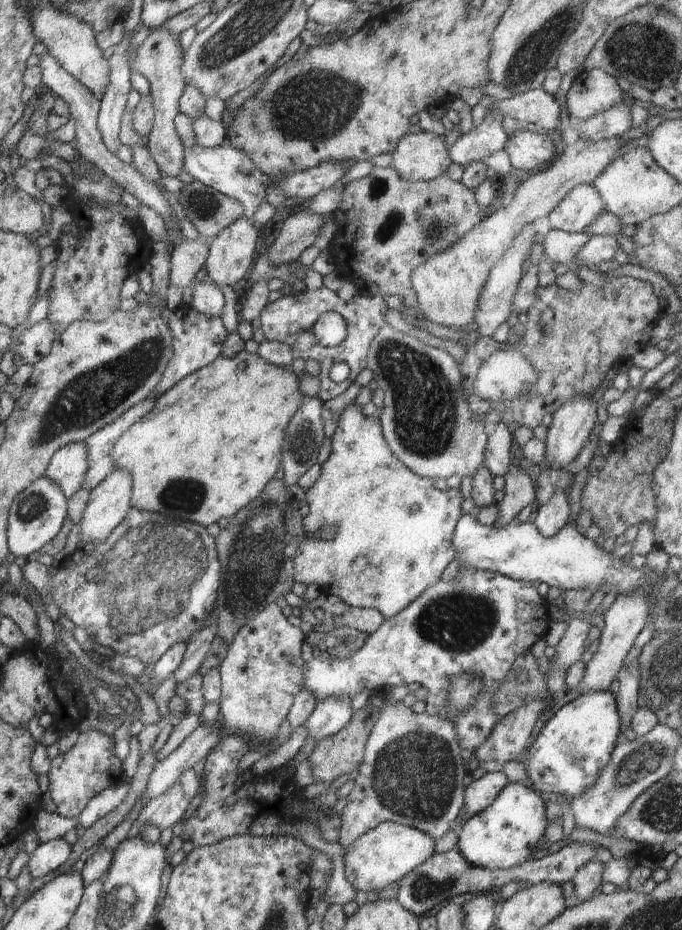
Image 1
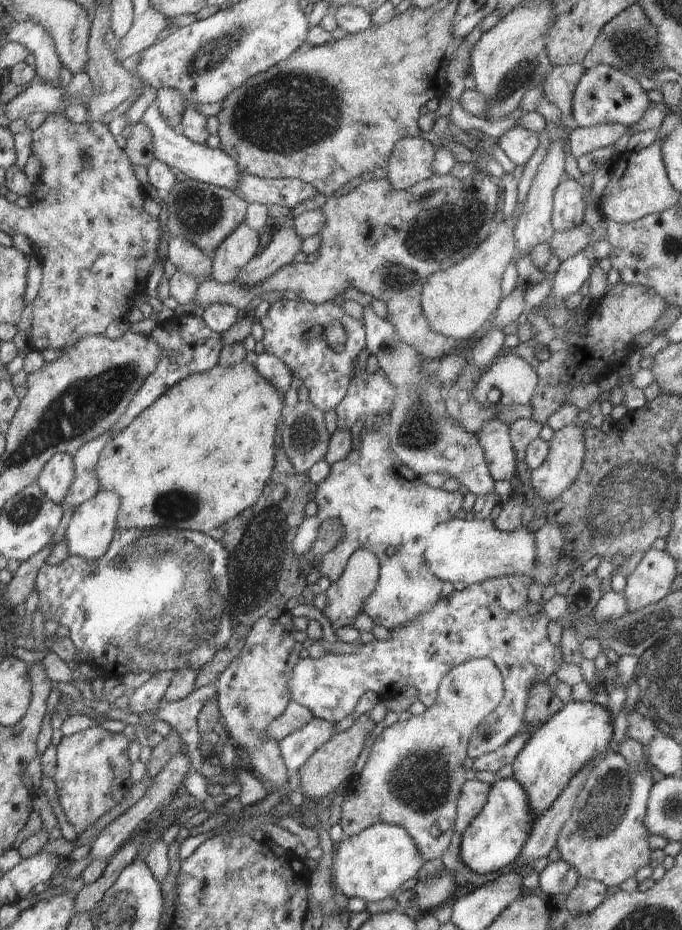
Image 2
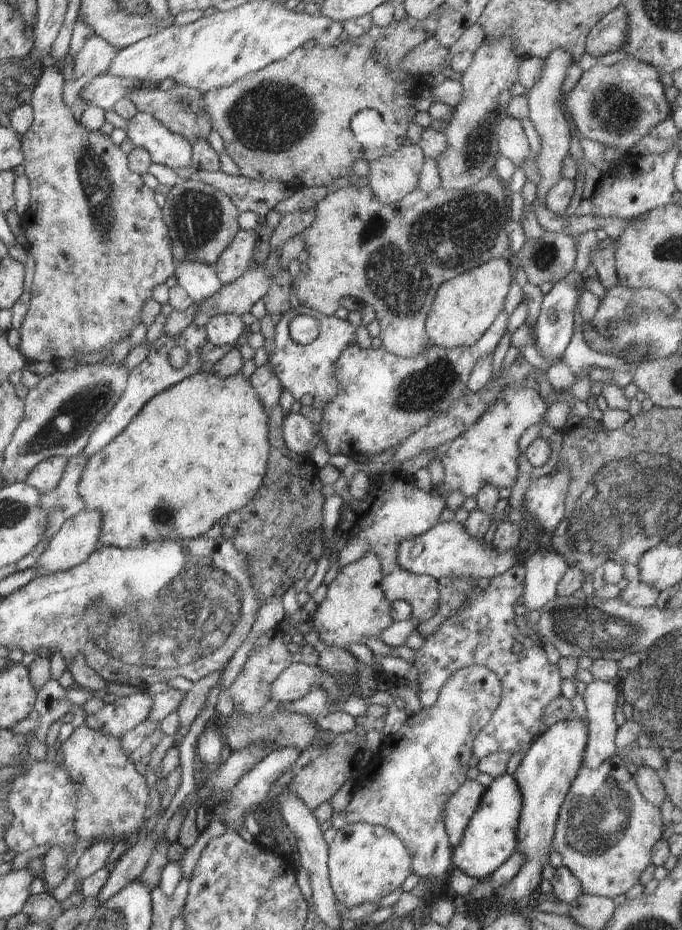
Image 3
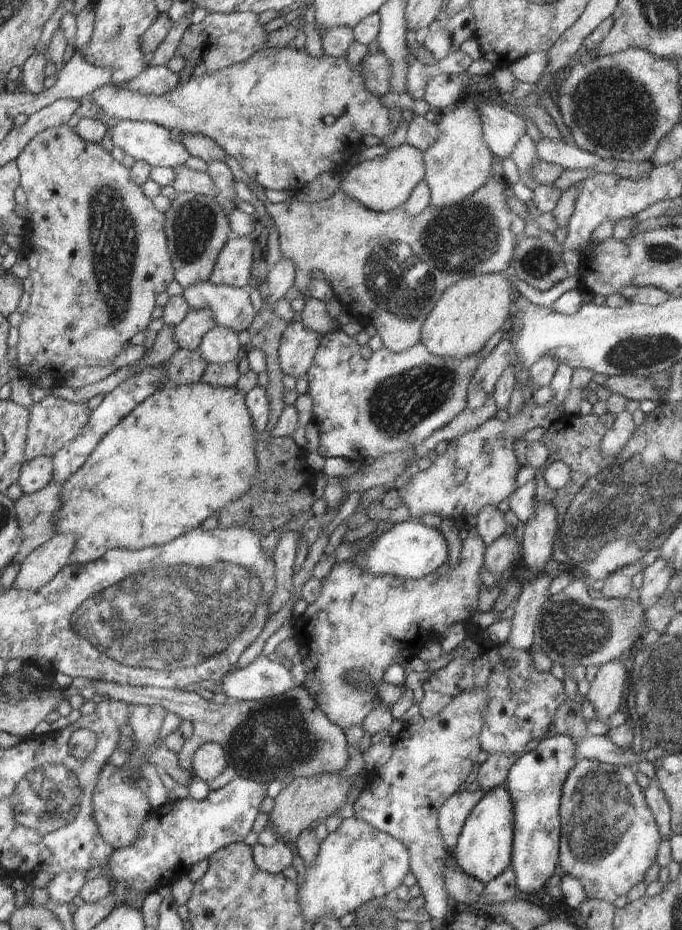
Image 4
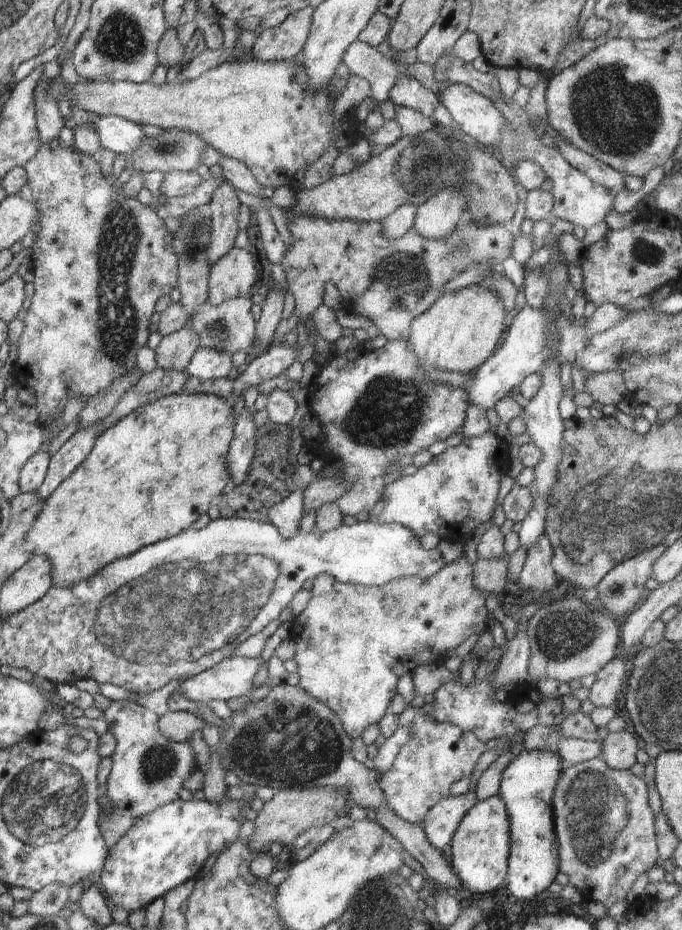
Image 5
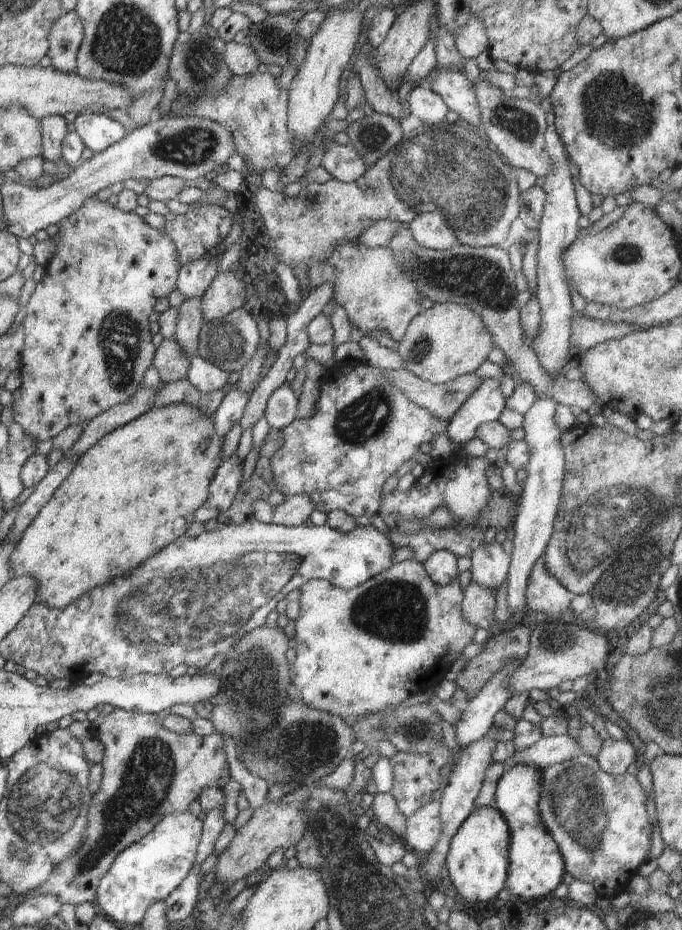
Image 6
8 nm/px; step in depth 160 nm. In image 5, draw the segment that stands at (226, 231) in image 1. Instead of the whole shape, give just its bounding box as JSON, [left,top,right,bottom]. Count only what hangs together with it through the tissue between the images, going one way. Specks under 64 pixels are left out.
[208,247,256,305]

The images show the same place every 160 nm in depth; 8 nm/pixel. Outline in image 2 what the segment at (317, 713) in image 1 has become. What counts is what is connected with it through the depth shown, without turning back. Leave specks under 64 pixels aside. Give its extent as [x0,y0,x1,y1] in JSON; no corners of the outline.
[278,717,337,770]

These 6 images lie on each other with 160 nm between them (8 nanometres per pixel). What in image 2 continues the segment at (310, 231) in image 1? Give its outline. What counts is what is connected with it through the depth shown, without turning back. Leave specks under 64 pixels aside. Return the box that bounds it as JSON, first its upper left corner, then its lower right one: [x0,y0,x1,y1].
[237,224,302,287]

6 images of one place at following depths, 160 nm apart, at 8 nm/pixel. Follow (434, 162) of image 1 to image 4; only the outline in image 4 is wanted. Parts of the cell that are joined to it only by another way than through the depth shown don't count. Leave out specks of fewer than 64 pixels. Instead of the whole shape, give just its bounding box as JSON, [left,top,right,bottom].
[339,142,425,212]

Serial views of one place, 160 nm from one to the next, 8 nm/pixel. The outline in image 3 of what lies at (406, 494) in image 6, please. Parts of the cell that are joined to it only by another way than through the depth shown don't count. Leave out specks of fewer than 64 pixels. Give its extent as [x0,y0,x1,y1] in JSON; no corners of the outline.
[432,385,549,498]

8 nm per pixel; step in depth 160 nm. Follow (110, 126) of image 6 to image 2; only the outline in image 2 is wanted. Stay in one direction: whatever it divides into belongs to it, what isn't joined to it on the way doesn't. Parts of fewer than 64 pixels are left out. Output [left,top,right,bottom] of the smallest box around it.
[141,103,242,192]

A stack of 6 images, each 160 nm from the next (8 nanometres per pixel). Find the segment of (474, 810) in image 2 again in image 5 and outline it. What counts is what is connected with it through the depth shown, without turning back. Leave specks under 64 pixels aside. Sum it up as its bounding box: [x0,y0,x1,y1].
[422,792,480,850]

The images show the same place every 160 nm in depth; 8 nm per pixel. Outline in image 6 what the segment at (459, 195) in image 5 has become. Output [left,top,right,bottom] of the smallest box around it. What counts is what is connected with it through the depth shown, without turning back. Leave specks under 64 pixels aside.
[408,210,458,251]

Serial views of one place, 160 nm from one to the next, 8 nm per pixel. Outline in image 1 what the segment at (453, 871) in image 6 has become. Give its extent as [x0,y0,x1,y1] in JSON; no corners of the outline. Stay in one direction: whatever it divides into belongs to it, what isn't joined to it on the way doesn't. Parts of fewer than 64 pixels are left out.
[457,783,548,871]

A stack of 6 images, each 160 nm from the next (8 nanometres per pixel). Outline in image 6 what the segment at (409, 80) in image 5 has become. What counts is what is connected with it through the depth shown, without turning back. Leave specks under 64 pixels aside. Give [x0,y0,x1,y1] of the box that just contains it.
[406,86,449,125]

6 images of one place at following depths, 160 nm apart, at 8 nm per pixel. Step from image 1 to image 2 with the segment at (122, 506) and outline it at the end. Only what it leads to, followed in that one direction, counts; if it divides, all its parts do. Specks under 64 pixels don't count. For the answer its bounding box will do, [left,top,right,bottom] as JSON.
[65,490,121,559]

